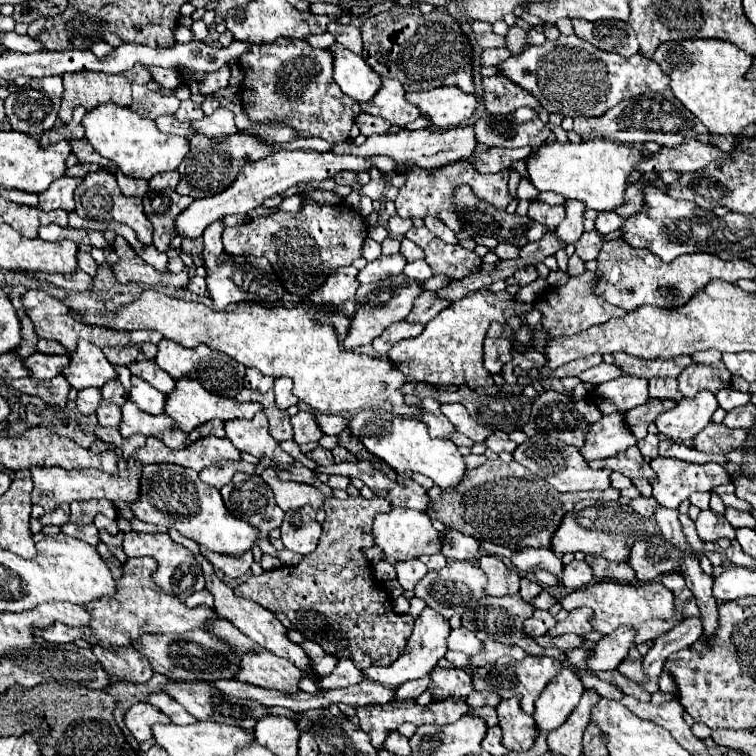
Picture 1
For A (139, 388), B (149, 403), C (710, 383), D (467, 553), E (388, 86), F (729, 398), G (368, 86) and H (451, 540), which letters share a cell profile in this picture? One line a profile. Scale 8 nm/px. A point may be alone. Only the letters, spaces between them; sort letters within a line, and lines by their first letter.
A B
C
D H
E
F
G

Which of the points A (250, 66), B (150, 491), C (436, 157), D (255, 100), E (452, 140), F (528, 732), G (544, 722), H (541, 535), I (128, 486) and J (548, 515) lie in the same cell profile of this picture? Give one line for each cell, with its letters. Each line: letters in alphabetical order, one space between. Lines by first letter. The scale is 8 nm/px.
A D
B
C E
F
G
H J
I

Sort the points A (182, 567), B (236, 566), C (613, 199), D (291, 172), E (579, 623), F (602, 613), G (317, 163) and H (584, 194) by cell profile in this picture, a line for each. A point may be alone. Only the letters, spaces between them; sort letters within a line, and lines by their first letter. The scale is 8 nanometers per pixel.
A
B
C H
D G
E
F

